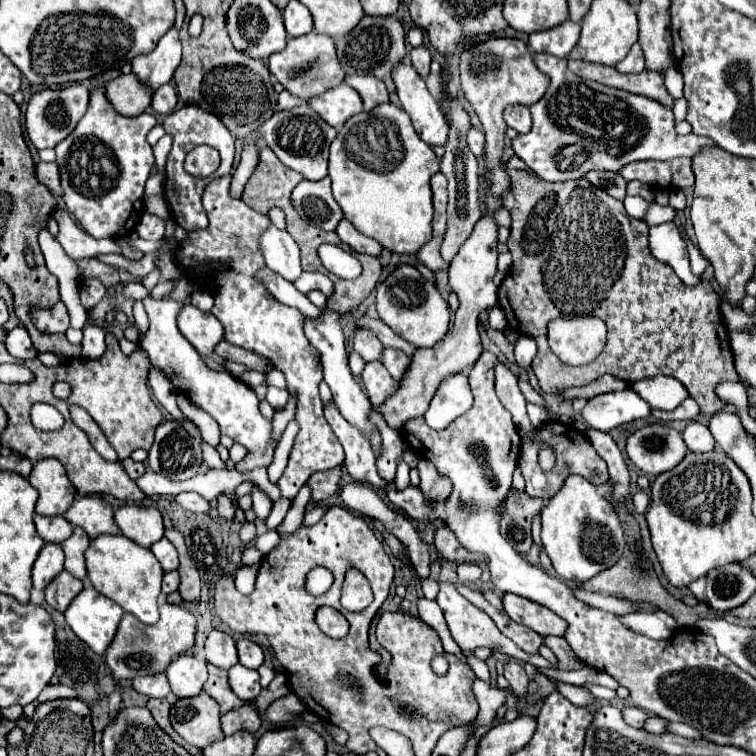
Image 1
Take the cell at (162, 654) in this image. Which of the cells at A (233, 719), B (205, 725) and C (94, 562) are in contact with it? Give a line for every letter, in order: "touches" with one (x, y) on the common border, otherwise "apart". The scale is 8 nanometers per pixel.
A: apart
B: apart
C: touches (141, 621)

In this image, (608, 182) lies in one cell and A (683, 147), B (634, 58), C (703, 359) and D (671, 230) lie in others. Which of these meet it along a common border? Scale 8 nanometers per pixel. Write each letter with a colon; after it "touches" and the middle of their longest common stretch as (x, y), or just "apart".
A: touches (601, 169)
B: apart
C: touches (602, 189)
D: apart

